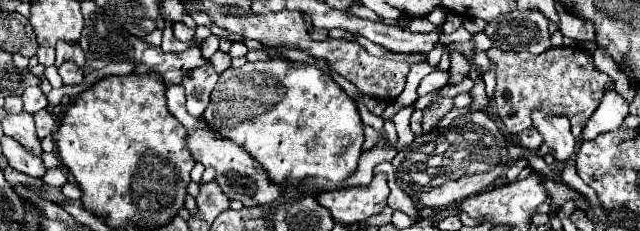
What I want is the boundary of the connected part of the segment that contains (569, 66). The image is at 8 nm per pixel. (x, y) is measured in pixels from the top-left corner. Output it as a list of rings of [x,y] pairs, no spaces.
[[[490,48],[488,58],[496,62],[496,110],[510,134],[518,134],[532,126],[532,112],[544,112],[548,116],[566,116],[577,140],[581,140],[586,120],[598,108],[602,94],[612,88],[612,80],[594,68],[592,56],[580,48],[550,48],[538,56],[528,52],[504,52]]]

